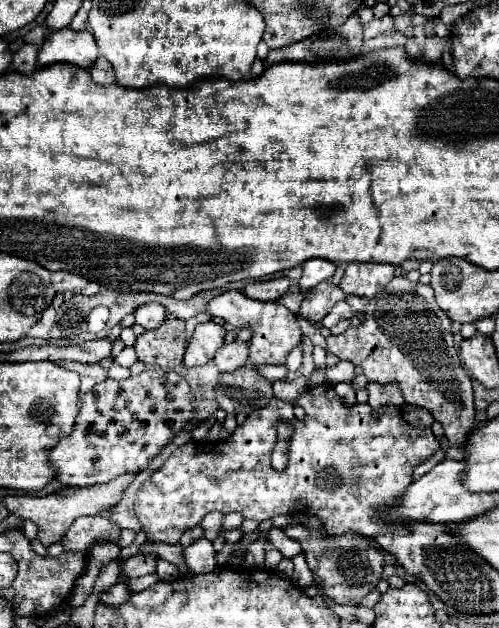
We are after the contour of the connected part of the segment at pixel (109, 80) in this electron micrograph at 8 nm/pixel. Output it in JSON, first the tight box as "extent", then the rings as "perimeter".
{"extent":[88,58,114,86],"perimeter":[[[98,58],[96,62],[94,62],[94,66],[88,70],[90,72],[90,76],[92,76],[92,80],[96,82],[96,84],[102,84],[102,86],[108,86],[108,84],[114,84],[114,68],[112,68],[112,64],[108,64],[106,62],[106,58]]]}

